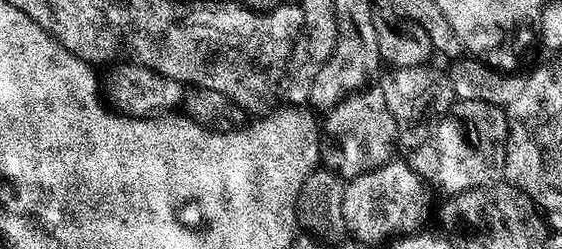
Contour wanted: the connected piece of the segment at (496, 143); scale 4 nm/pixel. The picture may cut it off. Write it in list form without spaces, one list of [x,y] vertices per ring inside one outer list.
[[[480,100],[459,101],[452,113],[443,117],[429,131],[431,134],[408,155],[410,166],[421,176],[427,187],[434,189],[435,186],[436,189],[443,190],[443,195],[446,196],[474,190],[478,186],[495,185],[506,173],[506,116],[507,111],[501,106]]]

